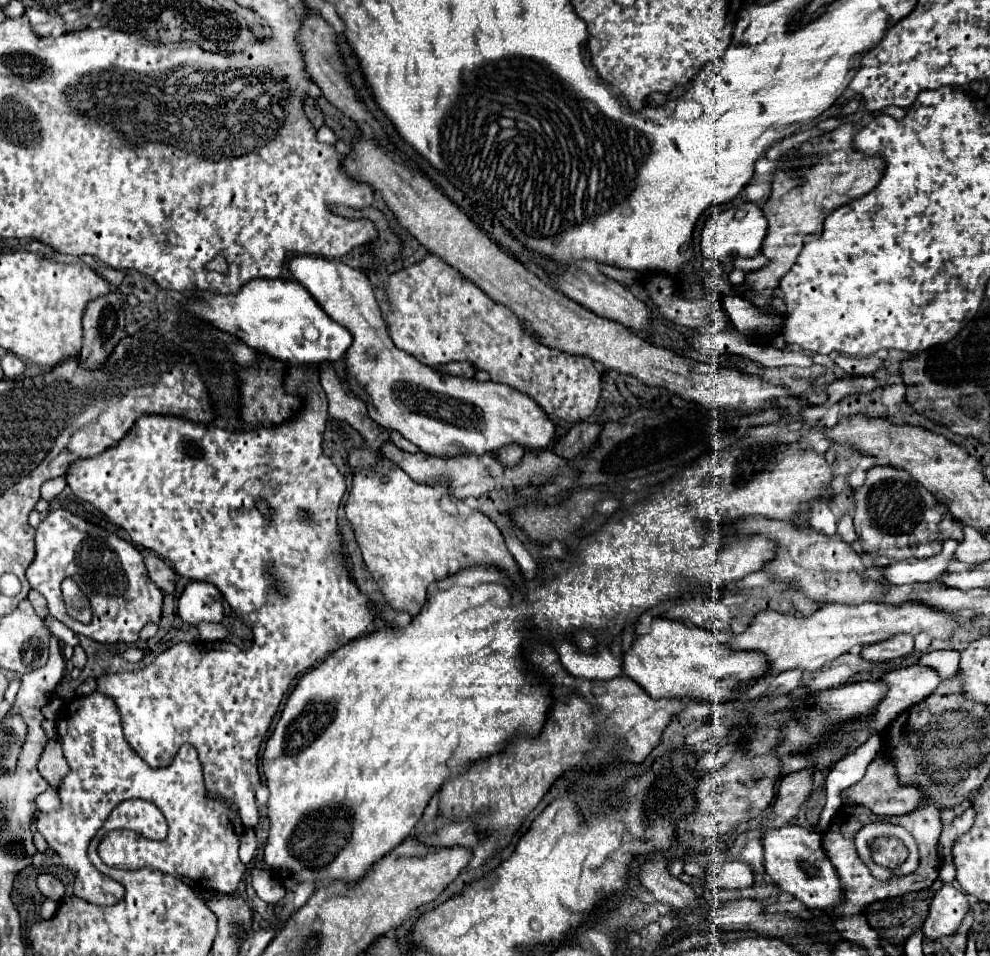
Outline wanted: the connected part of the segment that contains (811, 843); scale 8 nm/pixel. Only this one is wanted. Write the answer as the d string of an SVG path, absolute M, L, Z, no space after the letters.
M784 825L780 829L766 829L764 831L764 867L770 875L772 883L790 893L794 899L802 901L808 909L818 911L834 911L844 901L842 881L830 865L830 859L824 857L824 849L820 843L820 833L804 829L800 825Z

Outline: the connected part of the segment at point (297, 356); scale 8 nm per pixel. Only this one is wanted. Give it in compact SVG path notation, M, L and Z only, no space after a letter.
M254 279L236 295L196 295L188 309L218 329L236 335L256 351L264 351L290 365L338 361L352 345L350 331L330 319L308 289L296 281Z

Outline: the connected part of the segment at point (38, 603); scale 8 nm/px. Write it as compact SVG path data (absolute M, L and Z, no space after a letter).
M34 589L28 593L28 601L32 603L32 607L34 607L34 611L38 613L38 617L46 617L48 615L48 607L46 607L46 599L42 597L42 595L38 595Z

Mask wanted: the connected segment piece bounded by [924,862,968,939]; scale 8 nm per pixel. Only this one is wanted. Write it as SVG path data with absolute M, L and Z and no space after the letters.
M953 862L942 866L940 877L945 877L941 878L943 885L930 905L930 915L924 925L924 935L928 939L956 933L968 911L966 895L952 884L955 875L956 867Z

